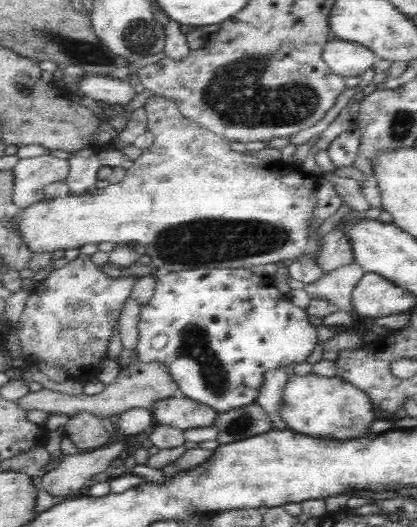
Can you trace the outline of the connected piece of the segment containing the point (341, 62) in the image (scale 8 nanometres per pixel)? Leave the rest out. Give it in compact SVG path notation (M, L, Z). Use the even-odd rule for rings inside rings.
M331 38L322 52L322 61L331 73L346 79L364 74L377 62L376 56L361 45Z

